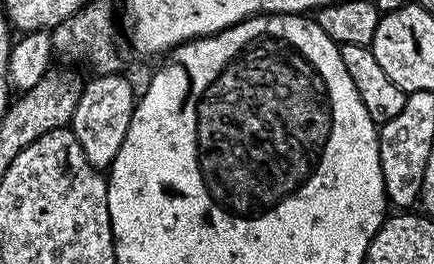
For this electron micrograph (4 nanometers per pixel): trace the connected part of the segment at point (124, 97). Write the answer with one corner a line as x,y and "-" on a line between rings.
121,73
97,75
93,77
93,80
90,78
86,82
79,97
79,105
75,105
71,129
75,133
79,145
83,145
83,153
92,167
107,169
115,161
115,153
119,153
119,149
123,146
123,137
127,137
127,125
131,125
131,117
137,107
137,101
138,96
135,91
133,95
132,85
121,76

